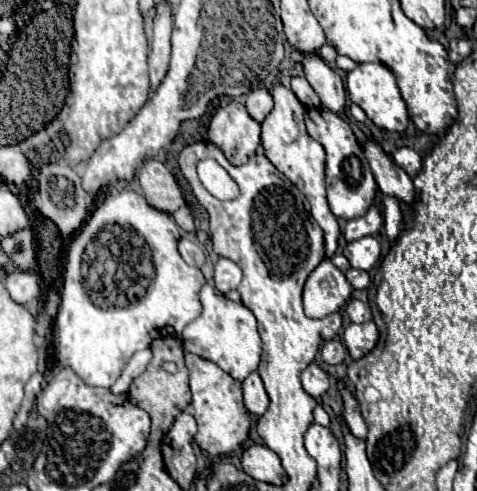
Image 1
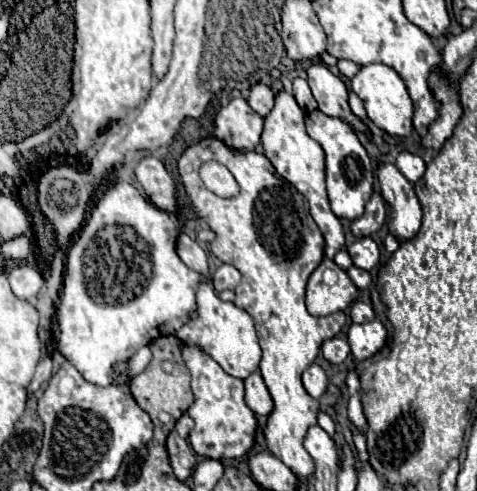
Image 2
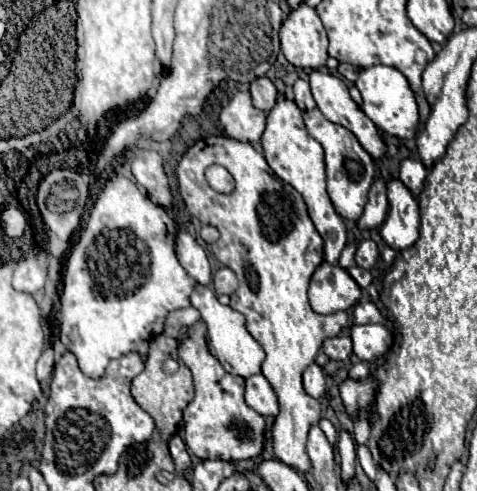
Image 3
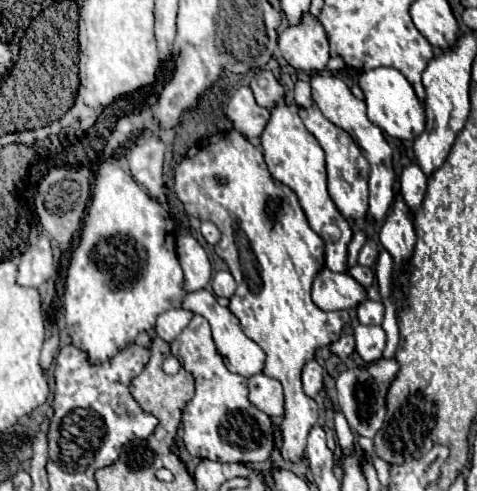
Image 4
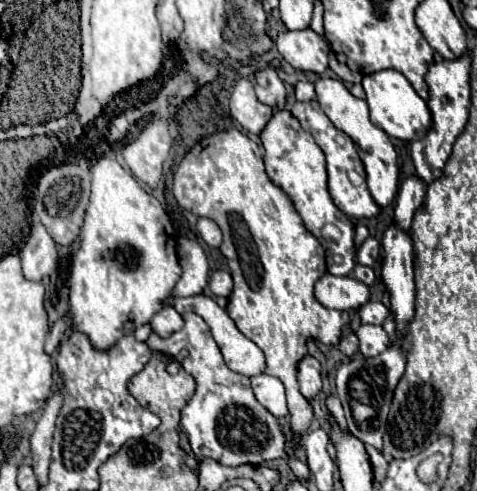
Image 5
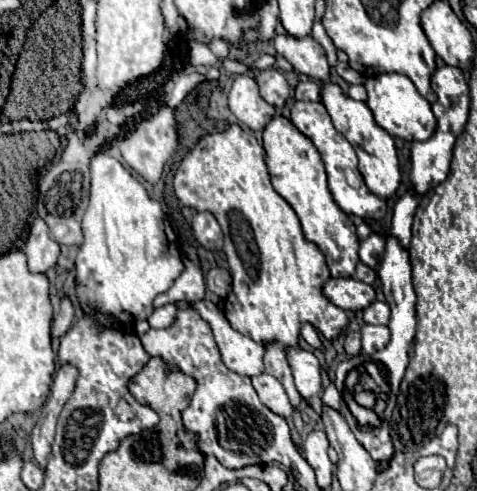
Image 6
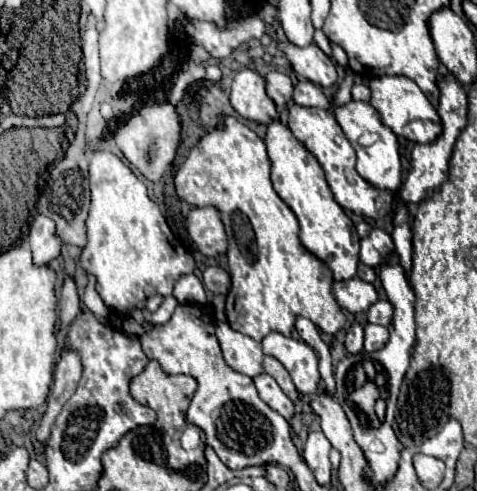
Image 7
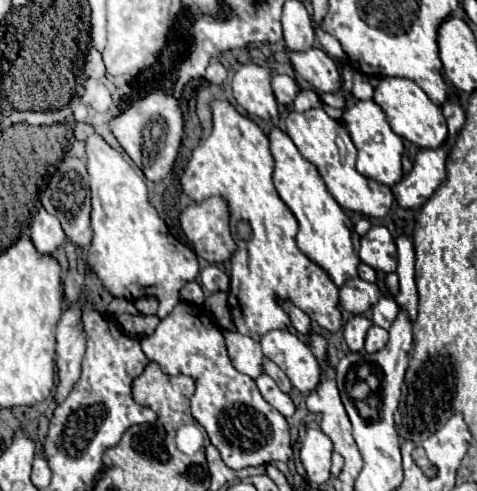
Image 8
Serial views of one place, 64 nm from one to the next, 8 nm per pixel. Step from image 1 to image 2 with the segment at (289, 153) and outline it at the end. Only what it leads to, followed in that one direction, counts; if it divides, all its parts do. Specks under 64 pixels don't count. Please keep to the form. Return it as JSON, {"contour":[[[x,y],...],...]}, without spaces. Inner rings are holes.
{"contour":[[[286,90],[276,92],[276,104],[272,112],[264,118],[264,132],[262,132],[262,146],[264,146],[264,156],[272,162],[276,172],[286,178],[290,184],[296,186],[296,190],[308,200],[310,204],[310,214],[318,228],[324,234],[326,240],[326,256],[334,258],[334,254],[344,246],[344,230],[340,220],[332,214],[328,194],[326,194],[326,182],[324,182],[324,150],[322,146],[312,140],[306,134],[304,128],[304,112],[296,104],[294,96],[288,94]]]}

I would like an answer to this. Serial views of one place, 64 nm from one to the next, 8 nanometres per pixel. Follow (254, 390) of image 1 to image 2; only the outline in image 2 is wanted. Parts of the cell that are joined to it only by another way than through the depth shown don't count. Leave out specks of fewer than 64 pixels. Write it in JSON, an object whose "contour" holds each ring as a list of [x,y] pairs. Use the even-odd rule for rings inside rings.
{"contour":[[[260,372],[250,374],[244,380],[244,386],[246,386],[246,404],[248,404],[248,408],[258,416],[268,416],[268,412],[272,412],[272,396],[270,396]]]}

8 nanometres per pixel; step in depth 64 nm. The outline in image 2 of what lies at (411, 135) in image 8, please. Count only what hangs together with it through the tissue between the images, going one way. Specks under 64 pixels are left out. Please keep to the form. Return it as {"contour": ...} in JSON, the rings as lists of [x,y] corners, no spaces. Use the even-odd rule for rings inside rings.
{"contour":[[[366,64],[360,66],[358,74],[350,80],[350,88],[354,94],[364,102],[364,108],[368,112],[368,118],[382,130],[386,130],[392,136],[410,136],[412,132],[412,100],[408,96],[408,90],[404,88],[404,82],[400,76],[388,68],[386,64]]]}

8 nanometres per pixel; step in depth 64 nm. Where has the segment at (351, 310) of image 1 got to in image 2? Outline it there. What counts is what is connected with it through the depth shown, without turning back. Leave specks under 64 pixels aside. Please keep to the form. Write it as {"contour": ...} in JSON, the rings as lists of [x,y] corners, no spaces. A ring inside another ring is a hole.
{"contour":[[[356,300],[356,302],[350,306],[350,318],[352,318],[352,322],[362,324],[362,322],[374,320],[376,316],[374,316],[374,310],[372,310],[370,304],[364,304],[362,300]]]}

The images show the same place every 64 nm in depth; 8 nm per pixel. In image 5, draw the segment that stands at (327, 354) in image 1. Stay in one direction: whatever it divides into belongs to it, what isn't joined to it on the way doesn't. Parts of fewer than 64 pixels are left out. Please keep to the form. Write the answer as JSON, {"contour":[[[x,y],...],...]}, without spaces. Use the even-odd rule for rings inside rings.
{"contour":[[[350,332],[350,334],[346,334],[342,340],[340,340],[340,352],[344,354],[344,356],[352,356],[354,352],[358,352],[358,338]]]}

